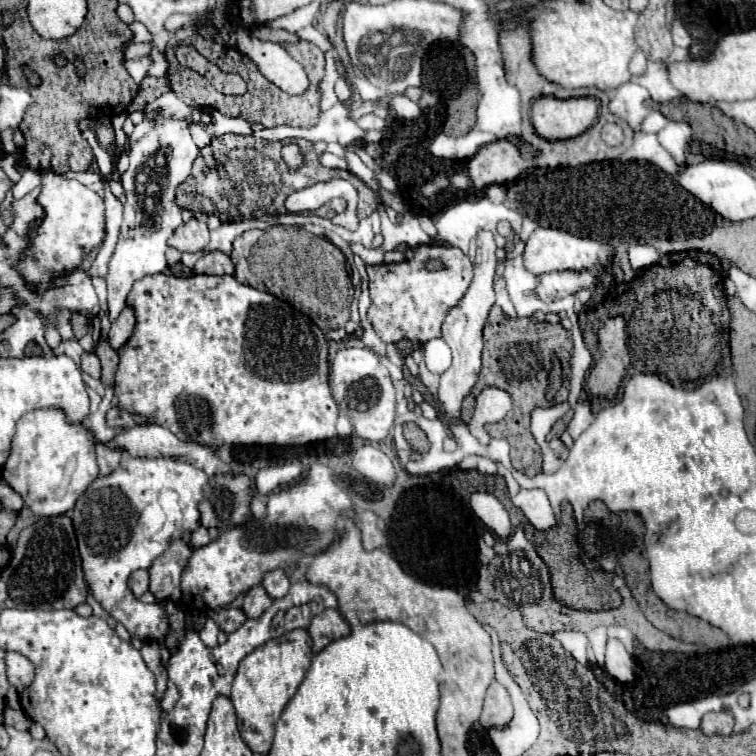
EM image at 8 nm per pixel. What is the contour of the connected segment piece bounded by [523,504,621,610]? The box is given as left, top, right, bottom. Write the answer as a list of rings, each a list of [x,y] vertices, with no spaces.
[[[563,504],[561,520],[551,530],[535,530],[531,524],[523,524],[527,538],[535,544],[537,554],[549,566],[553,596],[557,602],[575,608],[575,610],[609,610],[621,606],[619,592],[611,584],[611,574],[603,570],[587,570],[579,558],[579,544],[577,544],[577,526],[573,520],[573,510],[569,504]]]

